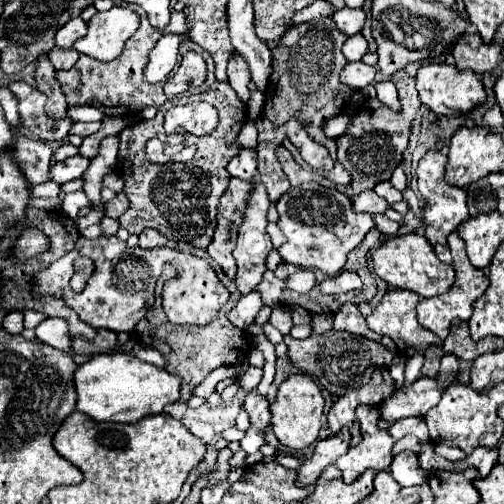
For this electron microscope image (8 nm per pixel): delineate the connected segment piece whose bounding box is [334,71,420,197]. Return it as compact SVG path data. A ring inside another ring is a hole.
M398 71L396 75L392 75L392 83L398 89L398 97L402 103L402 113L396 115L394 111L390 111L384 103L380 103L378 99L368 99L364 109L360 113L356 113L352 127L338 137L338 161L344 165L344 169L352 175L352 181L348 185L334 185L338 191L354 197L366 189L374 189L376 183L390 179L392 171L400 165L402 161L402 151L408 145L408 135L410 135L410 127L412 127L412 119L414 119L414 111L418 111L420 107L420 99L414 87L414 79L404 73Z

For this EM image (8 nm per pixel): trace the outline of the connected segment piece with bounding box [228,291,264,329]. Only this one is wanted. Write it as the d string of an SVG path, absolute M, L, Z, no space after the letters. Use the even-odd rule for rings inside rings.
M250 291L248 295L242 295L240 297L240 301L236 303L236 307L228 313L228 319L230 319L230 323L234 323L238 329L246 329L252 321L254 321L254 317L256 317L256 313L262 309L262 297L260 297L260 293L258 291Z

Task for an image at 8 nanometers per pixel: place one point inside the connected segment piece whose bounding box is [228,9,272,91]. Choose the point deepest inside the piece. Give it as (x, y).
(247, 44)

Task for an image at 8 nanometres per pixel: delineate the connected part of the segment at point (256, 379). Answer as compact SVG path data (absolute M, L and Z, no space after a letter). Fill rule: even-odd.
M248 367L248 371L244 371L238 379L240 383L240 389L242 391L252 391L262 379L262 369L256 369L256 367Z

